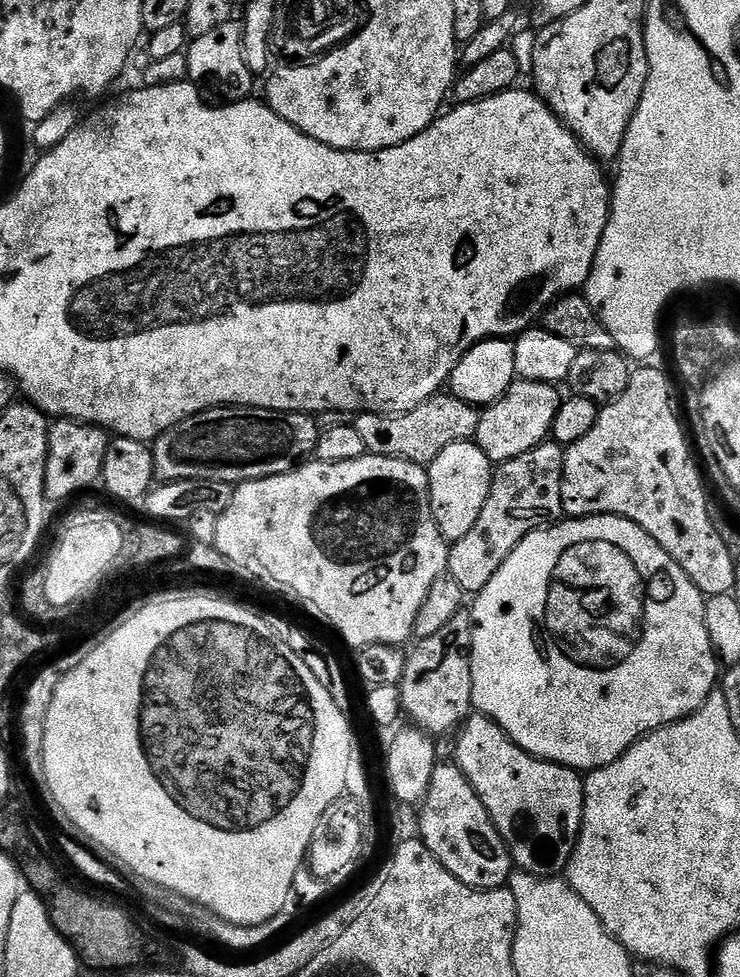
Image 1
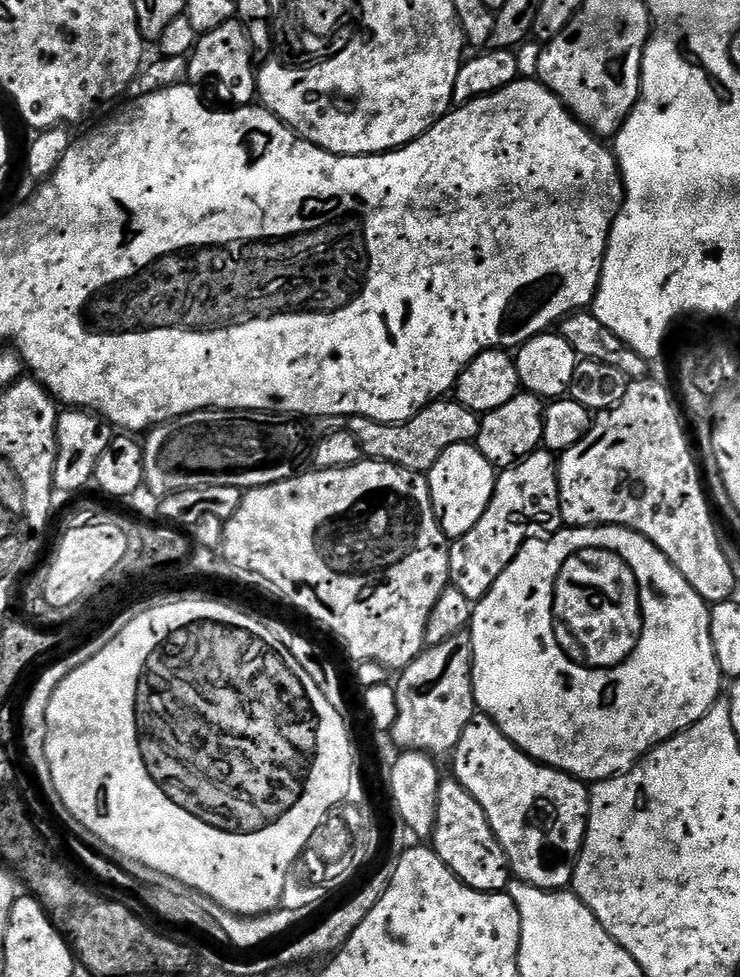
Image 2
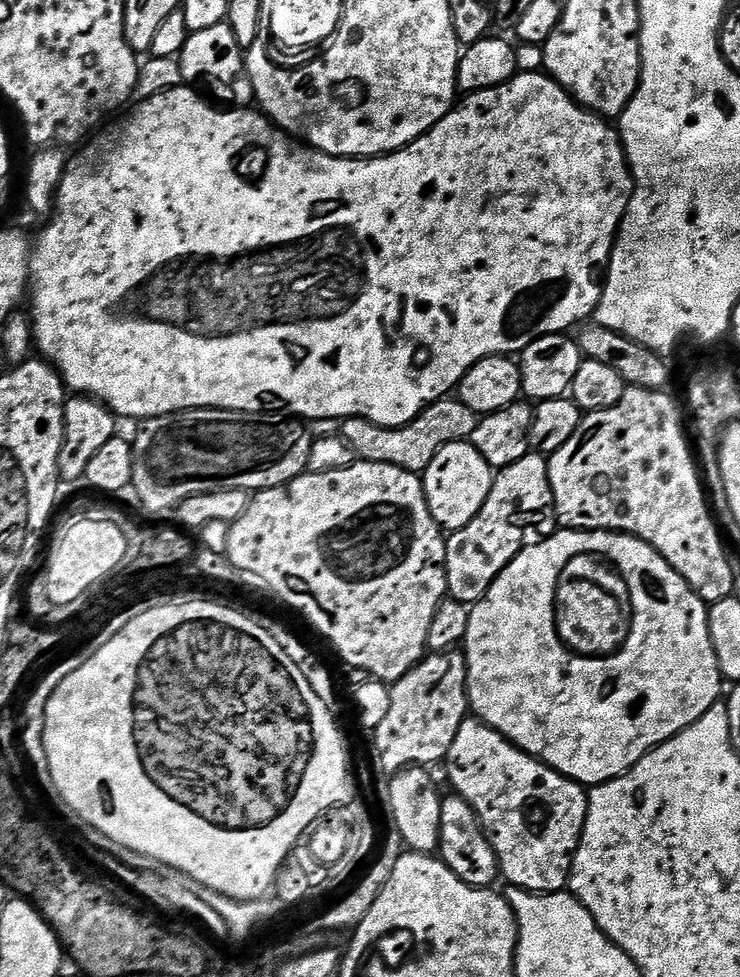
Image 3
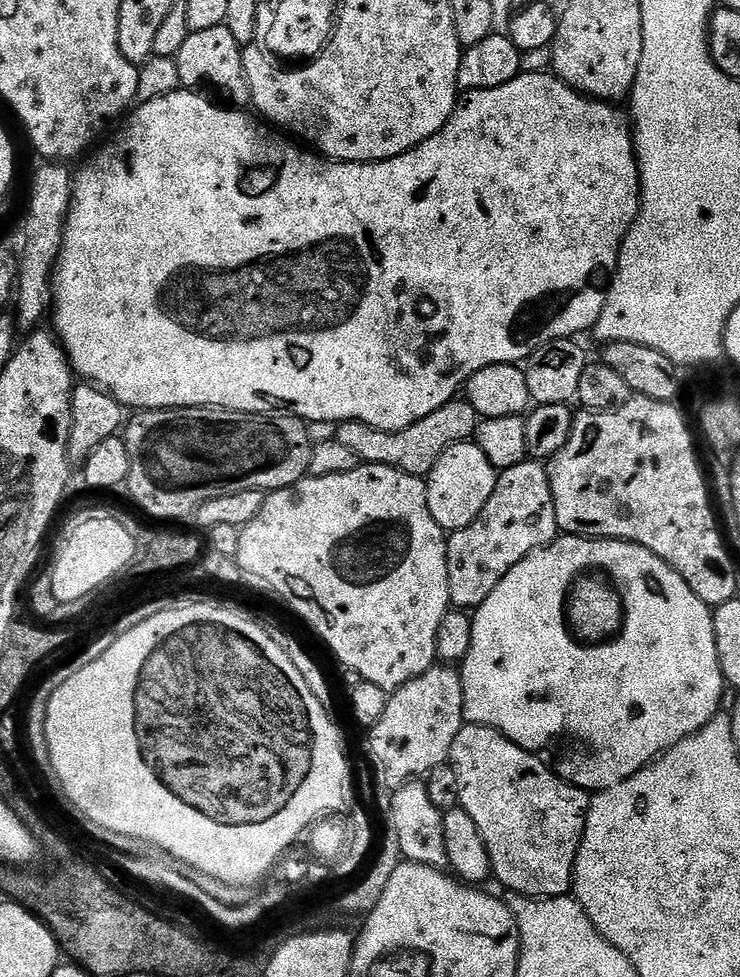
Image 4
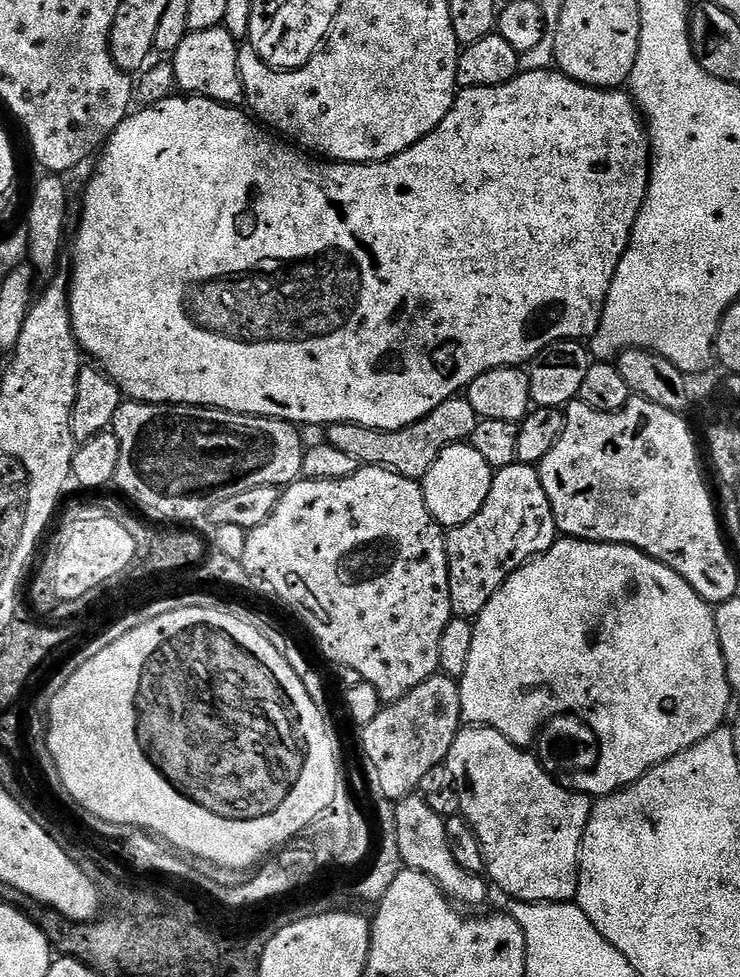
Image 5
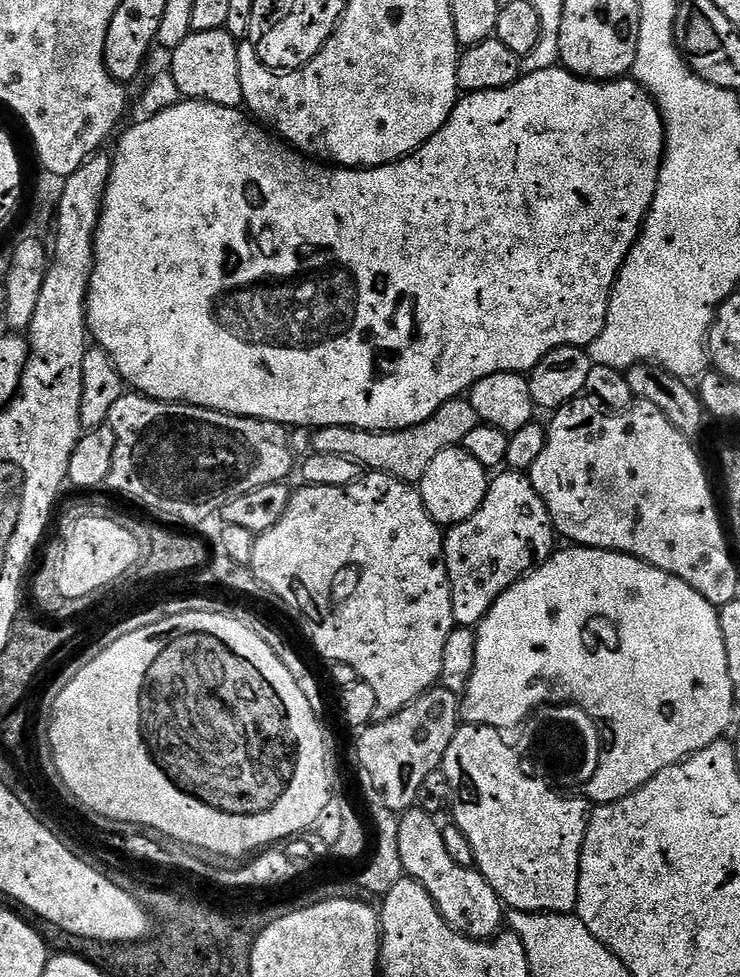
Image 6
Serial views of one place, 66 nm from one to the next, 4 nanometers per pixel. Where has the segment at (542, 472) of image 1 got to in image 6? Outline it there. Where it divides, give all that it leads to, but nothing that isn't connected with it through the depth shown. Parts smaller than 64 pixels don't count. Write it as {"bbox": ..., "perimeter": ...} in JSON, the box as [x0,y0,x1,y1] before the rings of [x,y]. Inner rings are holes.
{"bbox":[444,471,558,629],"perimeter":[[[497,471],[488,481],[486,498],[482,498],[482,506],[478,506],[478,510],[474,510],[474,514],[470,514],[466,522],[451,525],[444,538],[444,561],[450,578],[452,605],[457,625],[475,629],[483,622],[484,616],[492,609],[494,602],[498,602],[498,598],[502,598],[506,590],[510,590],[510,586],[514,586],[527,572],[532,571],[537,561],[543,562],[552,555],[557,547],[556,540],[558,541],[558,533],[552,526],[546,502],[542,502],[538,490],[534,490],[527,475],[523,471]]]}

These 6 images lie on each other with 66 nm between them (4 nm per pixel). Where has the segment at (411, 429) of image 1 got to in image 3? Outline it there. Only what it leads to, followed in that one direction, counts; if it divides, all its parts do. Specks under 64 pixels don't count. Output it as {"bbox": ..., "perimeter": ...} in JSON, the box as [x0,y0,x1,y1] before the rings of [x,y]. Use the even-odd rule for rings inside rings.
{"bbox":[338,398,478,474],"perimeter":[[[445,398],[434,402],[414,422],[401,428],[383,428],[369,420],[357,416],[349,416],[339,425],[338,435],[354,450],[361,461],[369,464],[389,464],[404,468],[408,472],[423,474],[434,462],[434,454],[442,450],[442,446],[450,446],[454,442],[471,441],[478,413],[470,410],[459,398]]]}

